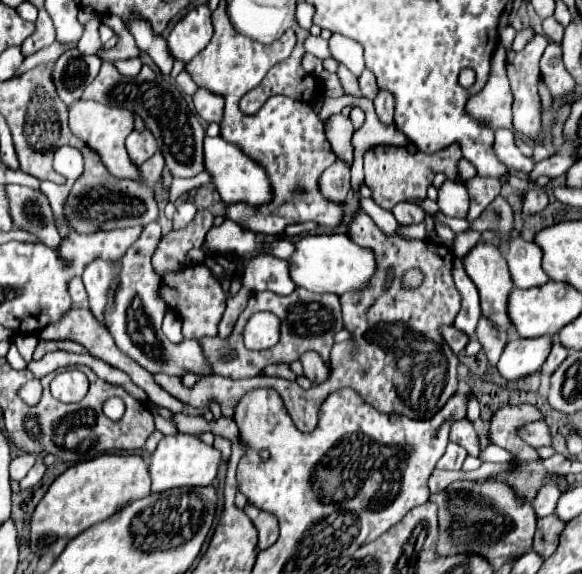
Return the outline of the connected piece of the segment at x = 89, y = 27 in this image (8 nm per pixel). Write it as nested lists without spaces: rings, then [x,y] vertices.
[[[95,16],[90,22],[86,22],[86,32],[78,42],[78,50],[82,54],[96,54],[102,48],[102,42],[98,38],[98,25],[100,24],[101,18],[99,16]]]

